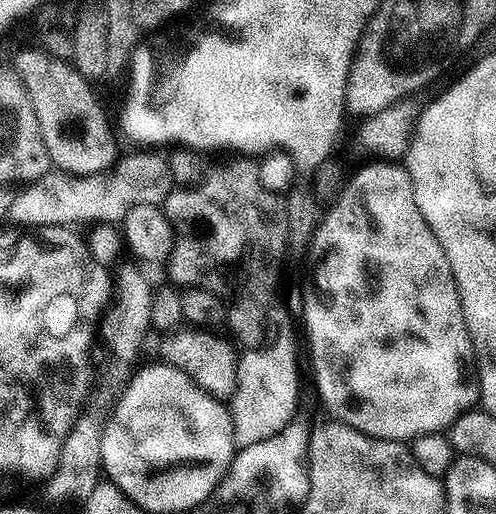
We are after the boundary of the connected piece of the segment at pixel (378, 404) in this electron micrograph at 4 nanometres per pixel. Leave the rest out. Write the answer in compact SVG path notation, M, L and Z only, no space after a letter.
M373 162L355 173L350 173L343 191L333 201L321 219L315 231L309 237L311 243L311 281L303 292L303 324L307 327L307 344L311 347L311 372L315 375L315 386L319 390L319 400L327 407L328 417L338 423L348 424L373 438L382 440L402 440L410 442L421 434L442 432L450 429L454 420L463 412L472 411L480 403L478 379L471 380L467 375L473 372L473 353L469 330L461 310L461 298L453 270L449 270L449 258L441 250L441 242L429 230L417 202L413 198L413 186L406 167L399 162Z

